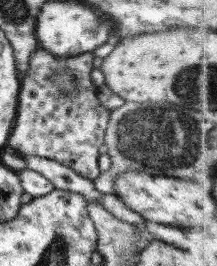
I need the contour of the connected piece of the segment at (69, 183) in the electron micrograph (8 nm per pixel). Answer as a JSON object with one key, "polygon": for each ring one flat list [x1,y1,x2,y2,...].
{"polygon":[[16,154,16,156,21,157,25,161,27,170,41,174,54,189,74,192,88,198,88,200,92,199,92,197,98,197,101,200,101,192,96,195,91,181,77,175,64,164,36,155]]}

